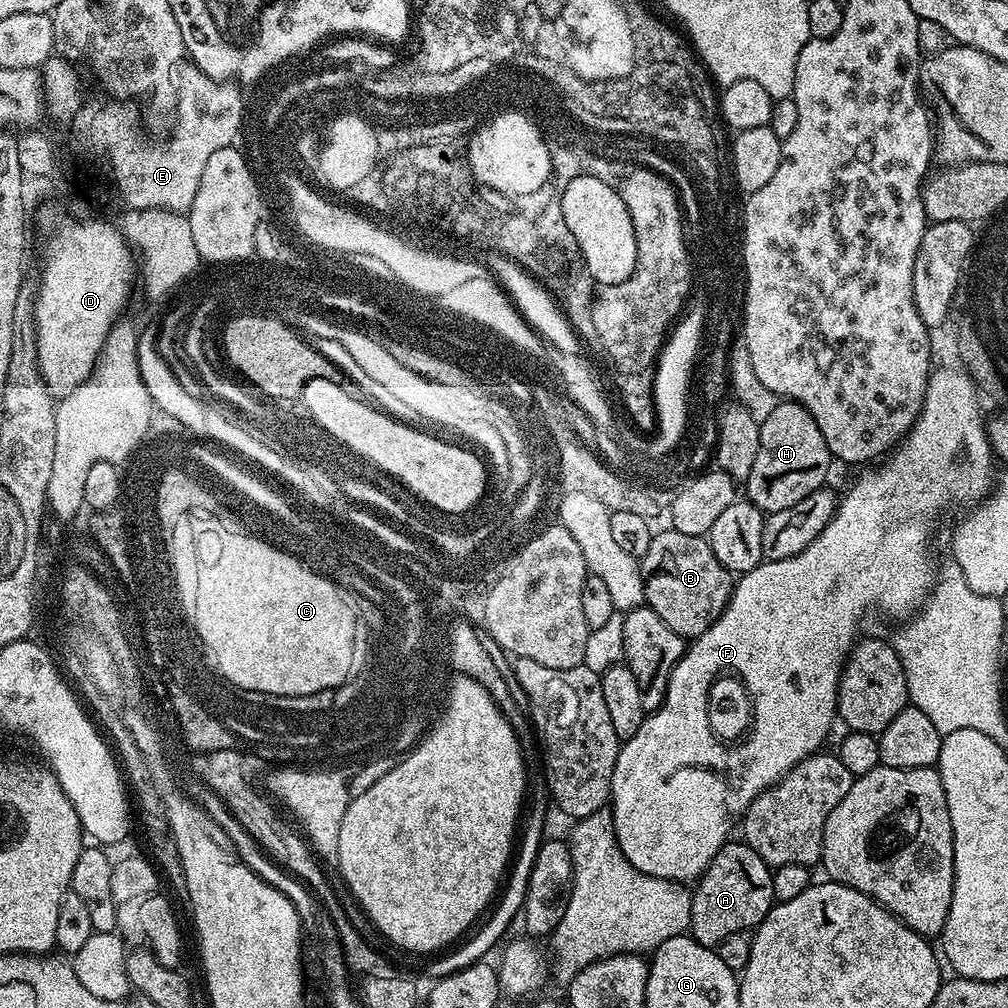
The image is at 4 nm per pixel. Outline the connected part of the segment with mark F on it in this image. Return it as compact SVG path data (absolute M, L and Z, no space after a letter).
M937 367L928 377L924 405L920 408L920 416L916 419L916 423L912 425L912 431L904 437L899 447L887 459L880 462L885 464L877 463L872 466L877 468L869 467L864 470L869 472L862 473L849 486L848 493L839 497L836 513L830 518L822 534L818 534L818 538L814 538L814 542L810 542L806 550L790 558L764 560L754 570L743 573L735 581L732 596L728 600L728 605L722 610L722 614L701 636L695 637L687 645L684 657L672 667L664 703L655 712L645 715L642 726L638 726L638 730L619 745L612 779L610 811L616 831L616 841L622 854L626 856L630 866L642 870L642 874L650 874L654 878L673 882L699 880L700 875L710 866L714 854L718 854L718 850L731 837L728 835L731 834L732 827L735 824L737 827L738 821L752 805L752 800L778 783L798 762L802 762L808 756L816 755L825 747L824 739L827 738L832 723L837 723L838 720L836 699L840 689L840 674L844 670L844 662L849 652L857 643L856 631L859 630L864 615L867 612L881 612L892 620L900 620L896 622L904 622L924 607L924 601L932 593L932 585L935 584L938 575L938 564L932 561L932 531L936 528L936 519L947 508L967 509L975 505L994 487L994 475L992 476L994 455L985 432L986 416L980 413L982 400L978 395L977 387L968 373L959 367L939 368Z

